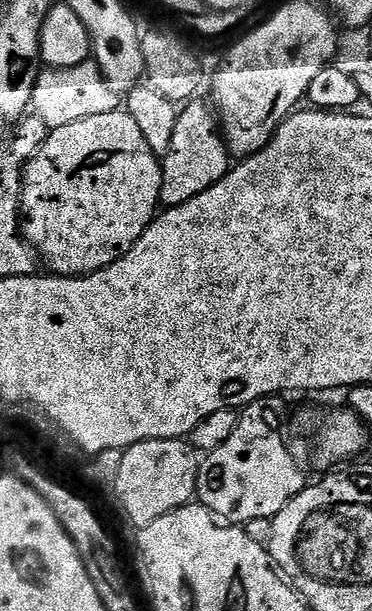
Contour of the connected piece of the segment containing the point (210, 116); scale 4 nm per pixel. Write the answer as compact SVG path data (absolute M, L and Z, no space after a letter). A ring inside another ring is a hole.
M193 99L177 112L174 123L174 139L170 139L170 151L162 158L162 191L160 205L175 207L194 199L202 191L214 187L226 176L230 168L230 154L224 144L217 114L211 104L203 105Z

